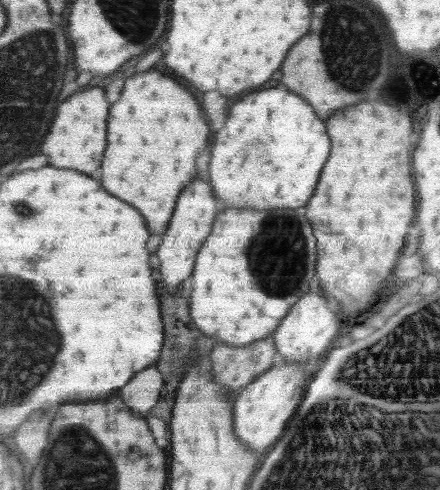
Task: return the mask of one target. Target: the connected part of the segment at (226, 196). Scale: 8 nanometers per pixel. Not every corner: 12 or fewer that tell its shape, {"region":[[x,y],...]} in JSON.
{"region":[[284,85],[232,106],[208,168],[225,209],[306,206],[331,146]]}

